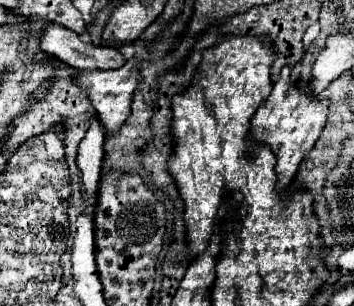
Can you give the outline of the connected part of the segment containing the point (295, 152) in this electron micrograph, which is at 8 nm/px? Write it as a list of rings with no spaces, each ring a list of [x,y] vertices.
[[[284,67],[280,73],[280,79],[274,83],[272,93],[268,99],[258,107],[256,115],[250,121],[250,139],[256,145],[266,145],[276,155],[276,189],[284,191],[290,181],[294,179],[300,161],[304,155],[314,147],[316,139],[320,137],[320,131],[326,123],[330,101],[316,99],[310,91],[300,91],[296,85],[290,87],[290,67]]]

